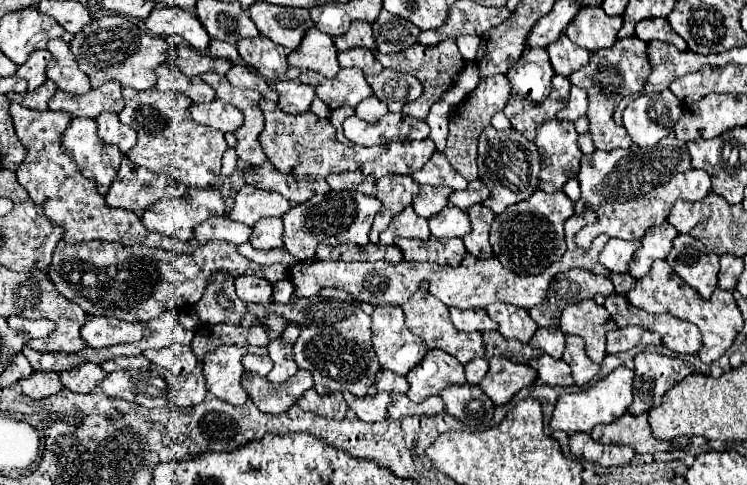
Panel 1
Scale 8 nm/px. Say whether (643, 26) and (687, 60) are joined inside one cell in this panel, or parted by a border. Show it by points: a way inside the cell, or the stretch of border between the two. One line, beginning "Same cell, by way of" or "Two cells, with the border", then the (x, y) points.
Two cells, with the border (647, 42), (657, 39), (660, 41), (665, 41), (666, 43), (670, 43), (670, 45), (677, 47), (680, 51), (688, 50)

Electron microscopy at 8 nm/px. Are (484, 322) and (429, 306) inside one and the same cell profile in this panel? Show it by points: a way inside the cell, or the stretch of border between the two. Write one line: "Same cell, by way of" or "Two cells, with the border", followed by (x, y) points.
Two cells, with the border (449, 308), (450, 319), (452, 320), (452, 323), (454, 324), (454, 327), (456, 327), (457, 330), (465, 331), (466, 333), (483, 332)

